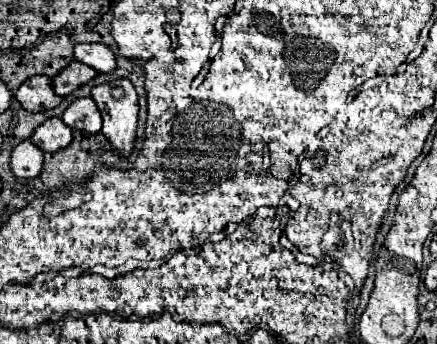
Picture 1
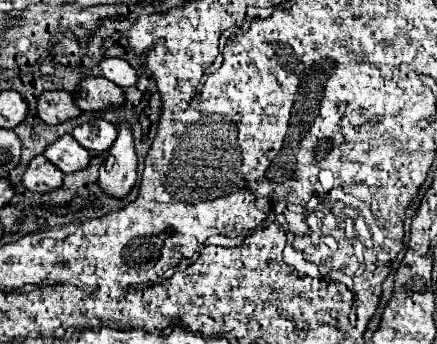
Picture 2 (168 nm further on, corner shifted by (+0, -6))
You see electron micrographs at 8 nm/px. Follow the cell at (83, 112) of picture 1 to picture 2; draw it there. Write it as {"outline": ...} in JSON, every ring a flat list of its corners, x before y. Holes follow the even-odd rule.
{"outline":[[101,118,85,122,73,130,73,138,87,150,105,152,117,140,117,128]]}

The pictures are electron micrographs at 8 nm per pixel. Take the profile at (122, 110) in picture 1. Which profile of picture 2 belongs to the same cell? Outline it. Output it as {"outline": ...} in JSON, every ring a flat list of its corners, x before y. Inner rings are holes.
{"outline":[[129,124,117,126,119,136,115,144,105,152,105,162,99,170,99,186,103,194,111,198,125,198,137,180,137,156,133,148,133,136]]}

